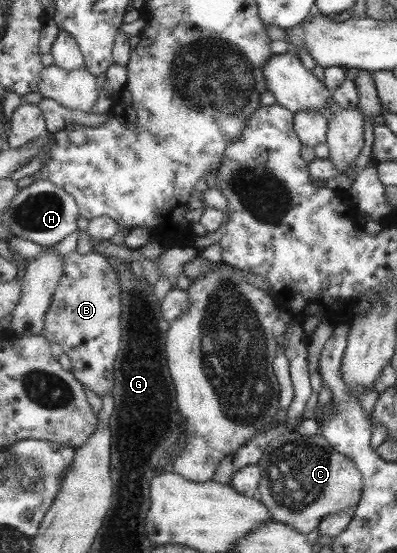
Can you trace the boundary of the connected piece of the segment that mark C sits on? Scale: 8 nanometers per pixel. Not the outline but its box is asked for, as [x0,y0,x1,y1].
[258,431,364,535]

